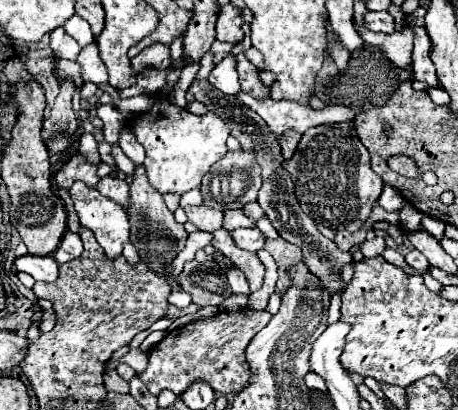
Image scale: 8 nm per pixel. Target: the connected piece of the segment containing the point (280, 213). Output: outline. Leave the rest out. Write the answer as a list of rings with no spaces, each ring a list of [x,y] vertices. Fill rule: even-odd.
[[[194,79],[194,83],[190,85],[188,91],[196,97],[196,101],[204,103],[204,105],[206,105],[210,111],[214,111],[224,123],[228,123],[230,133],[240,141],[240,145],[242,145],[244,151],[254,151],[254,153],[256,153],[258,165],[262,167],[262,189],[260,189],[260,193],[258,193],[258,203],[260,203],[260,207],[264,209],[264,213],[266,213],[268,219],[272,221],[272,225],[274,225],[274,229],[278,231],[278,235],[280,235],[284,241],[294,243],[294,245],[298,245],[298,247],[302,249],[302,257],[304,257],[306,267],[324,283],[324,287],[326,287],[326,291],[330,293],[330,297],[334,297],[334,295],[338,295],[338,293],[342,295],[342,291],[344,291],[346,285],[344,285],[340,273],[342,273],[342,269],[344,269],[346,265],[352,263],[352,255],[350,255],[348,251],[342,253],[334,241],[326,239],[326,237],[318,231],[314,219],[310,219],[310,217],[300,209],[298,199],[296,199],[296,195],[294,195],[294,185],[292,185],[292,181],[290,181],[290,175],[286,175],[286,171],[282,169],[282,161],[284,161],[284,159],[282,159],[280,147],[278,147],[274,135],[270,135],[266,123],[262,123],[260,115],[254,113],[254,111],[250,111],[246,105],[238,103],[238,99],[236,99],[234,95],[224,95],[222,91],[214,89],[208,81],[198,81],[198,79]]]

